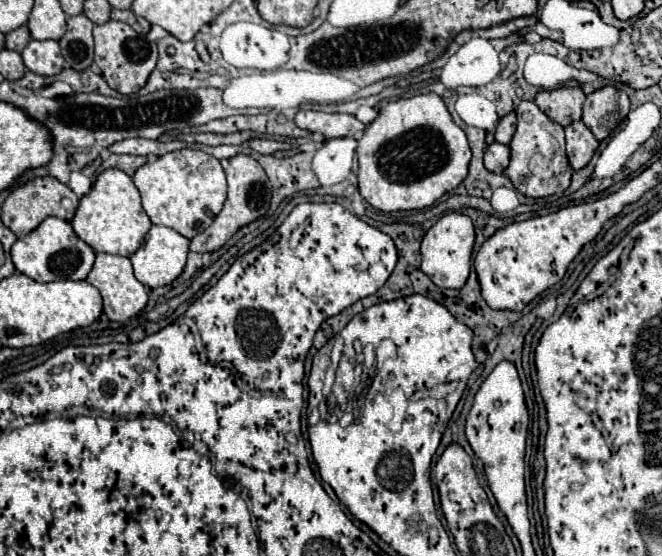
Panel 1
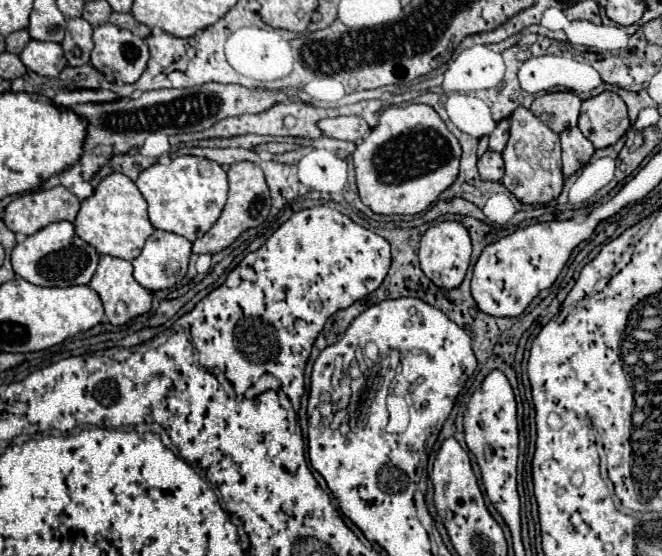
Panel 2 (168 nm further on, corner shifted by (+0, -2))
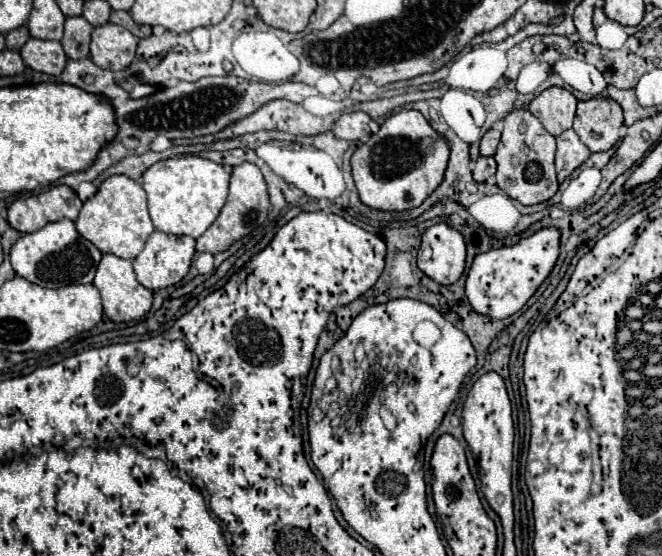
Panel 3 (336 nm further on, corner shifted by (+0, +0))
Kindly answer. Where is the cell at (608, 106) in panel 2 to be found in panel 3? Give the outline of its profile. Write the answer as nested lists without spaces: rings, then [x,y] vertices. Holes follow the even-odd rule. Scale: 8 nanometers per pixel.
[[[596,97],[578,103],[572,129],[590,151],[608,151],[614,143],[618,143],[622,125],[622,107],[610,97]]]

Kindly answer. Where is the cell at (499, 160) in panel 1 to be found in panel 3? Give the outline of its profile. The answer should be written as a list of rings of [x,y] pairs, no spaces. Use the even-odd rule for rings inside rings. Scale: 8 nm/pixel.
[[[480,157],[476,161],[476,167],[474,167],[474,181],[476,183],[484,183],[486,179],[490,179],[494,175],[496,175],[496,161],[494,161],[494,157]]]

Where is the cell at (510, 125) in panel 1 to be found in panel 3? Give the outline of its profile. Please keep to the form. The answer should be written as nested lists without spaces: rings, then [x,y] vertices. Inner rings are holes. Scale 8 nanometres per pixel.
[[[488,129],[486,135],[482,137],[482,143],[480,143],[480,155],[494,155],[496,153],[496,147],[500,143],[500,129]]]

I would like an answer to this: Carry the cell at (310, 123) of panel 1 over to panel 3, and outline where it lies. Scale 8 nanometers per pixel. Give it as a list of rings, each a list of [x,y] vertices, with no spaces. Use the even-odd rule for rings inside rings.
[[[362,111],[356,113],[346,113],[342,117],[338,117],[332,125],[332,133],[338,139],[346,139],[346,141],[358,141],[360,137],[364,137],[368,133],[368,121],[370,117]]]

